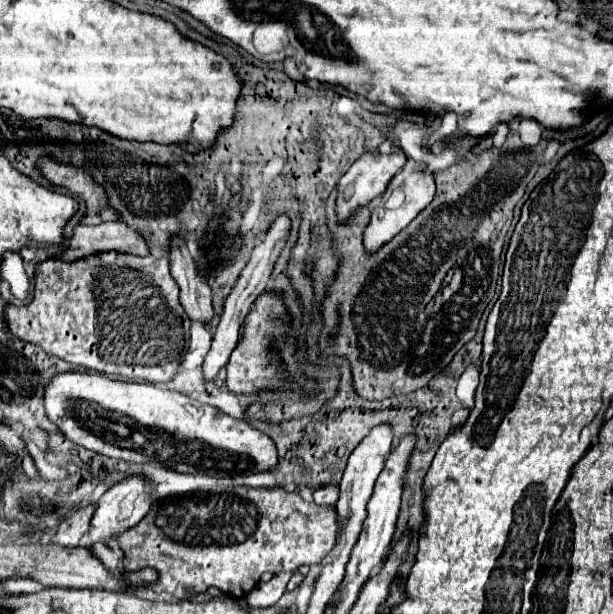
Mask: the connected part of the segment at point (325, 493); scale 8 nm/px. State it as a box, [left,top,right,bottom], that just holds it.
[313,484,339,506]

